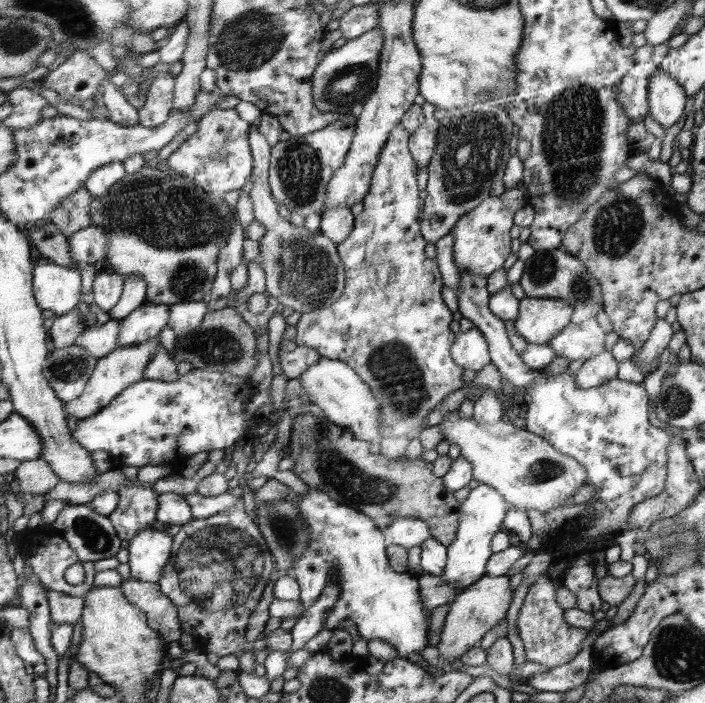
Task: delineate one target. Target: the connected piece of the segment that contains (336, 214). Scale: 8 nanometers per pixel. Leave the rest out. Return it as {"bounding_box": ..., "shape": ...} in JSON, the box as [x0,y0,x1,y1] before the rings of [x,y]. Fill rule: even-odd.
{"bounding_box":[320,205,355,245],"shape":[[[338,205],[336,207],[328,207],[321,213],[320,231],[331,242],[338,245],[343,240],[348,239],[353,229],[355,216],[352,214],[350,207]]]}

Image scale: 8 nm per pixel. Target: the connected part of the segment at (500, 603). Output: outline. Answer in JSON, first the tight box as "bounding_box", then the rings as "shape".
{"bounding_box":[437,574,514,662],"shape":[[[486,574],[480,581],[474,582],[472,586],[460,590],[456,598],[449,604],[450,609],[446,614],[440,641],[437,644],[440,658],[446,662],[459,660],[464,653],[478,647],[484,640],[486,633],[506,620],[511,606],[513,606],[514,589],[510,584],[510,577],[492,576]]]}

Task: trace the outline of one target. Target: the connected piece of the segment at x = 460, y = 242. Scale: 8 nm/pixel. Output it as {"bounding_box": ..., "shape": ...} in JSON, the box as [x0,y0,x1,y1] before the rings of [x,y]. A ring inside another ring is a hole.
{"bounding_box":[451,181,530,277],"shape":[[[520,181],[499,196],[489,196],[480,201],[470,212],[462,215],[451,228],[454,236],[454,263],[462,273],[488,277],[503,268],[510,254],[510,228],[514,226],[514,214],[530,200],[529,187]]]}

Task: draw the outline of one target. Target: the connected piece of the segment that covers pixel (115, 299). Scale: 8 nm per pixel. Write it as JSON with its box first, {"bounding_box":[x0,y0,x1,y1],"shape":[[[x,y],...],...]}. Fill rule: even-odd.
{"bounding_box":[93,268,124,311],"shape":[[[99,268],[93,283],[94,306],[109,311],[119,302],[123,293],[124,276]]]}

